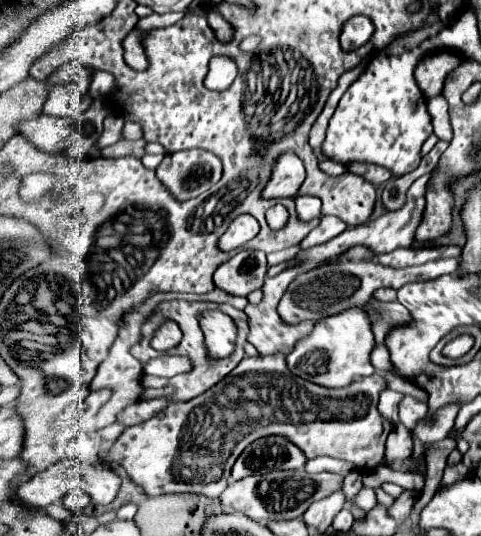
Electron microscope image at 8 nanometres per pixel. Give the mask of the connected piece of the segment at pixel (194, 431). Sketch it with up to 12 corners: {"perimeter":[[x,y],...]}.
{"perimeter":[[285,356],[125,428],[99,458],[147,496],[219,496],[249,442],[381,464],[373,374],[327,390]]}

